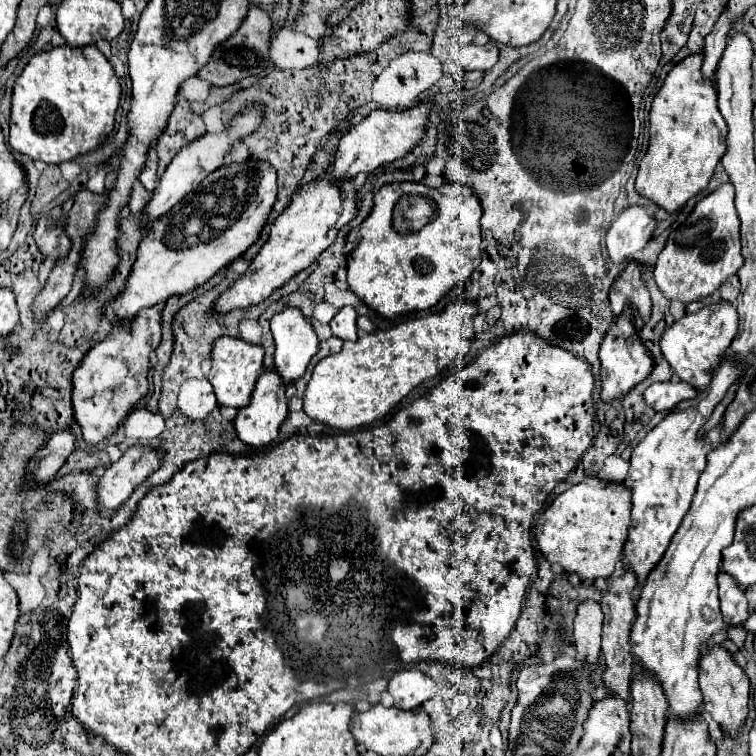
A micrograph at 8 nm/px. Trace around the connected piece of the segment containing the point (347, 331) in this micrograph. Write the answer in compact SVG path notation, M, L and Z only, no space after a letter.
M351 306L341 308L341 310L333 316L333 320L329 322L333 336L337 336L337 338L341 338L341 340L355 340L355 338L357 338L355 318L357 318L355 308L351 308Z

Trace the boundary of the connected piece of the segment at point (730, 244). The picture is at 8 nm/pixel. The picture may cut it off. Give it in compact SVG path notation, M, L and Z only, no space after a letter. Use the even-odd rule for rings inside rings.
M731 184L719 186L715 192L697 202L687 220L669 234L665 248L655 264L655 282L667 300L679 300L683 304L697 302L711 296L741 264L741 240L739 240L739 216L735 210L735 190Z

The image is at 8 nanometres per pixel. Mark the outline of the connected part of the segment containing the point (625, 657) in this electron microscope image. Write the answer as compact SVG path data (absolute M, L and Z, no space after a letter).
M625 570L619 578L607 578L607 592L601 598L601 610L605 614L603 620L603 664L605 664L605 674L603 682L609 692L619 694L621 698L631 700L629 692L629 682L633 674L633 654L631 654L631 626L637 618L635 614L635 594L633 590L637 588L637 576L631 570Z

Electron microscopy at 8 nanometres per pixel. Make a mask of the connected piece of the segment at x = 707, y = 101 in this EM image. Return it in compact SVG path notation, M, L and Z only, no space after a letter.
M689 54L671 68L649 112L649 148L639 164L635 188L667 212L679 210L689 198L707 188L727 152L727 124L717 108L715 84L701 72L703 54Z

